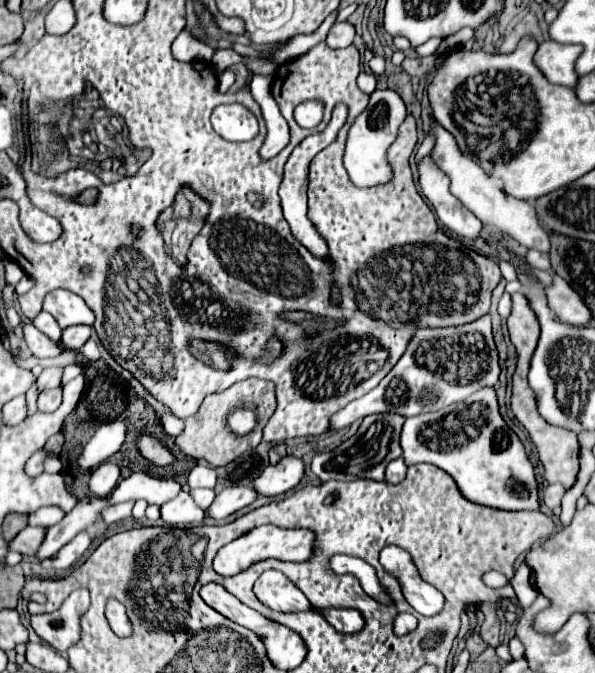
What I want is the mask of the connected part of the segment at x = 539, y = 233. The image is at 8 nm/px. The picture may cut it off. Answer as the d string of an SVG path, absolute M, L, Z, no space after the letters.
M432 123L432 127L436 133L436 145L432 149L432 157L436 159L440 169L446 171L446 175L450 177L452 195L456 195L478 219L482 219L482 223L492 223L496 229L500 229L502 233L508 233L514 241L518 241L526 249L538 249L546 253L550 249L548 231L538 221L536 209L528 201L522 201L516 197L512 199L512 195L504 191L504 183L500 179L492 179L484 175L484 171L478 167L474 159L468 159L466 155L460 153L454 137L448 131L444 131L438 123Z

